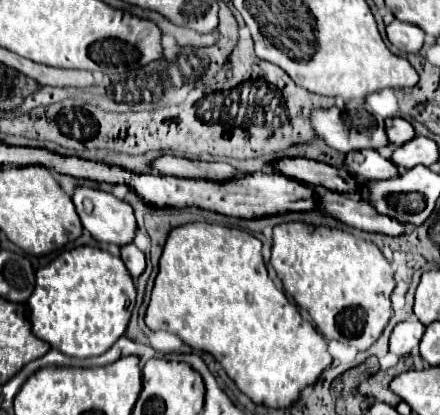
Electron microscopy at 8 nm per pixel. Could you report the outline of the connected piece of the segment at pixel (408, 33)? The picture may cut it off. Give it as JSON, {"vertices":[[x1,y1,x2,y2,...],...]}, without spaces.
{"vertices":[[394,20,386,26,386,36,392,46,396,46,402,52,418,52,424,44,424,30,420,30,414,24]]}

